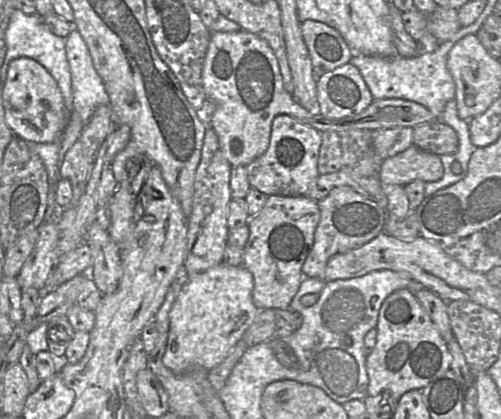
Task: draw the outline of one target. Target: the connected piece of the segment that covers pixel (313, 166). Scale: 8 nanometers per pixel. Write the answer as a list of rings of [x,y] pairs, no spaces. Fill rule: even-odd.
[[[277,115],[267,151],[246,166],[250,186],[267,196],[306,196],[319,176],[321,132],[289,115]]]

